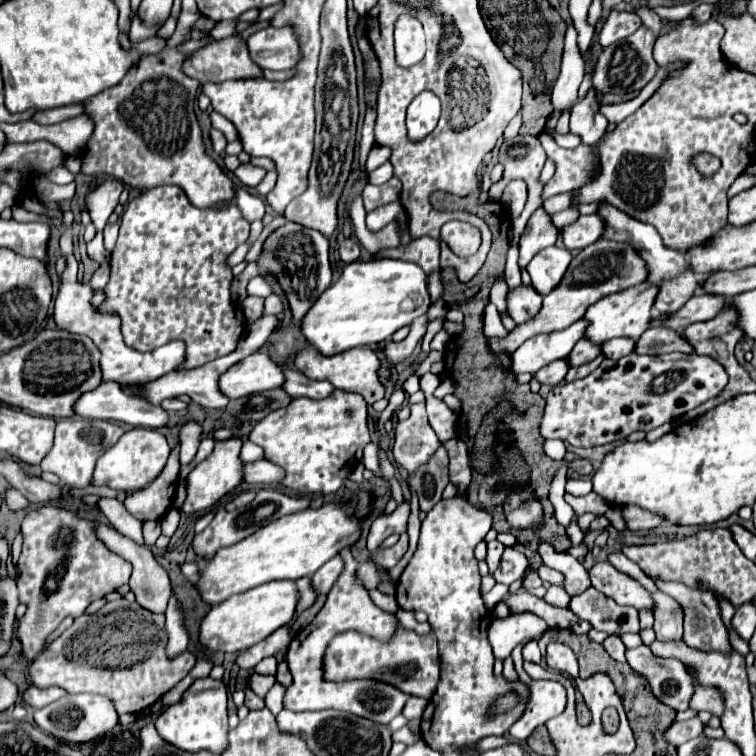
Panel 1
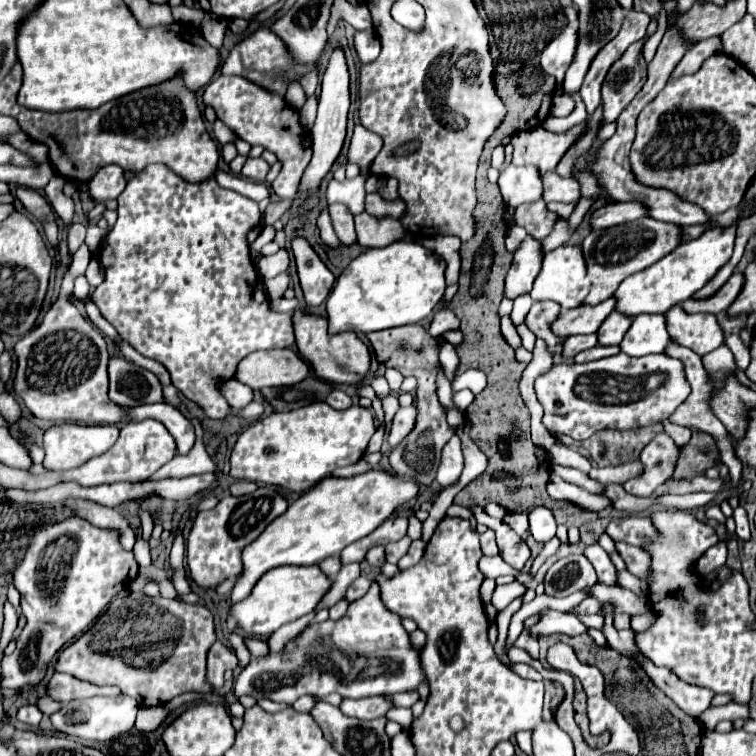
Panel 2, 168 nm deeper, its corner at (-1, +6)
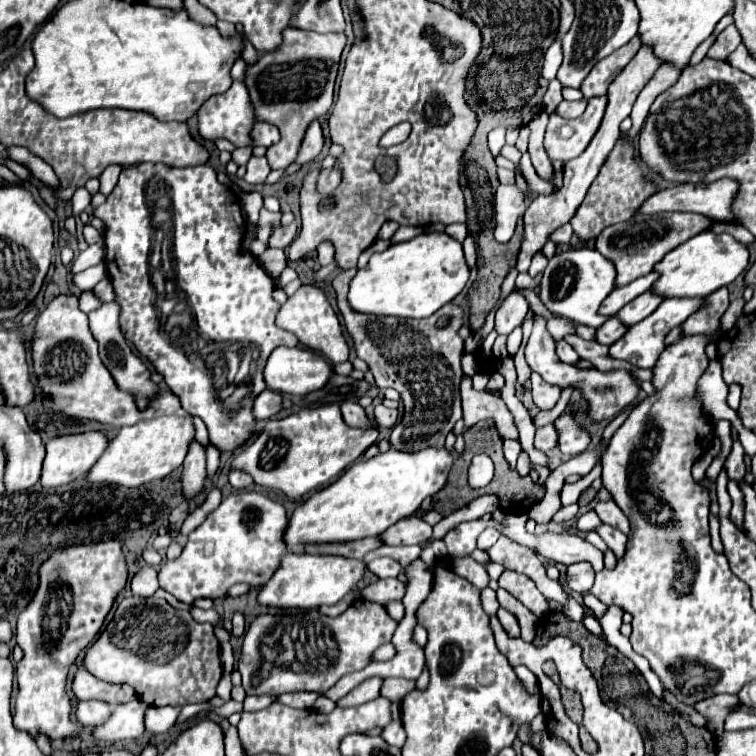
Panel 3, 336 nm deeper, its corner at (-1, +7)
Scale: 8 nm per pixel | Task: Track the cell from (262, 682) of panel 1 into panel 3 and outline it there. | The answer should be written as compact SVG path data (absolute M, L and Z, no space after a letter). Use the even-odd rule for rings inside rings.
M357 600L353 602L343 614L329 618L319 614L317 610L293 610L285 614L265 614L259 616L249 630L245 632L241 660L239 660L239 672L243 676L243 688L247 694L283 694L283 692L317 692L325 694L341 676L351 674L355 670L363 670L371 658L373 652L381 646L391 642L391 636L397 628L397 622L387 614L385 606L369 602L369 600Z

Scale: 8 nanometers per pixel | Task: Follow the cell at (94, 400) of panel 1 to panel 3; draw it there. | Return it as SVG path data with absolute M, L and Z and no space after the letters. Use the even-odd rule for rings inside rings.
M193 440L189 446L189 452L183 462L183 474L181 474L183 492L187 496L197 496L205 490L207 476L205 476L205 448Z

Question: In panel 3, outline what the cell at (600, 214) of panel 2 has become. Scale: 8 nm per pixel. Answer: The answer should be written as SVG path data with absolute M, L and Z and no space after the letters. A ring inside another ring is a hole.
M719 180L719 182L711 182L711 184L677 184L665 190L659 190L657 194L649 196L637 210L637 214L661 214L661 212L697 212L709 218L717 218L717 220L735 220L731 214L731 200L737 192L737 182L735 180Z

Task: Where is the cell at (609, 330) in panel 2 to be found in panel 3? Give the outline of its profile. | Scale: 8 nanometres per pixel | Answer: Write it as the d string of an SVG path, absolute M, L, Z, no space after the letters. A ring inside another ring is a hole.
M641 294L639 298L631 300L627 306L623 306L617 312L617 318L625 324L625 326L633 326L635 322L641 322L643 318L647 318L655 306L659 306L659 298L651 298L651 294Z

